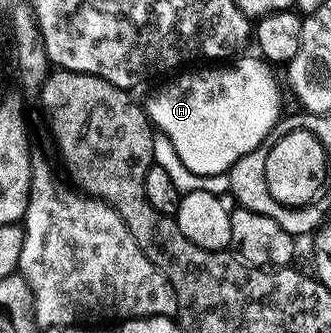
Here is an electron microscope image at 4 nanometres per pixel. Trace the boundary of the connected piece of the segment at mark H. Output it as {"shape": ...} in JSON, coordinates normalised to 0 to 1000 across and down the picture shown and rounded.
{"shape":[[[743,168],[650,192],[650,207],[541,216],[529,243],[483,258],[468,291],[435,303],[456,375],[508,405],[544,489],[592,526],[683,520],[725,465],[795,444],[822,381],[855,348],[831,210],[789,168]]]}

